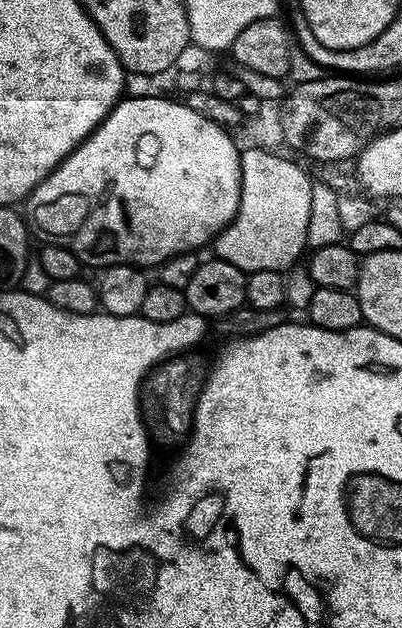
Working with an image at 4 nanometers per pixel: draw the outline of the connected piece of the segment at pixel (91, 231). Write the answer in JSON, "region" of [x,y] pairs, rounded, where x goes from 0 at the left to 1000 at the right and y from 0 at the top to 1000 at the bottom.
{"region":[[[323,153],[301,158],[296,166],[279,170],[266,188],[137,271],[124,274],[112,287],[95,290],[95,296],[70,311],[65,320],[67,355],[87,368],[92,363],[112,376],[107,381],[117,387],[142,389],[164,398],[187,401],[201,422],[231,420],[239,430],[274,427],[284,420],[328,420],[336,427],[361,430],[376,430],[378,425],[386,428],[443,404],[488,401],[505,389],[525,390],[592,341],[597,304],[602,303],[602,271],[597,269],[602,242],[590,225],[577,225],[575,213],[580,212],[565,202],[502,186],[445,158],[438,161],[415,159],[408,153]]]}

